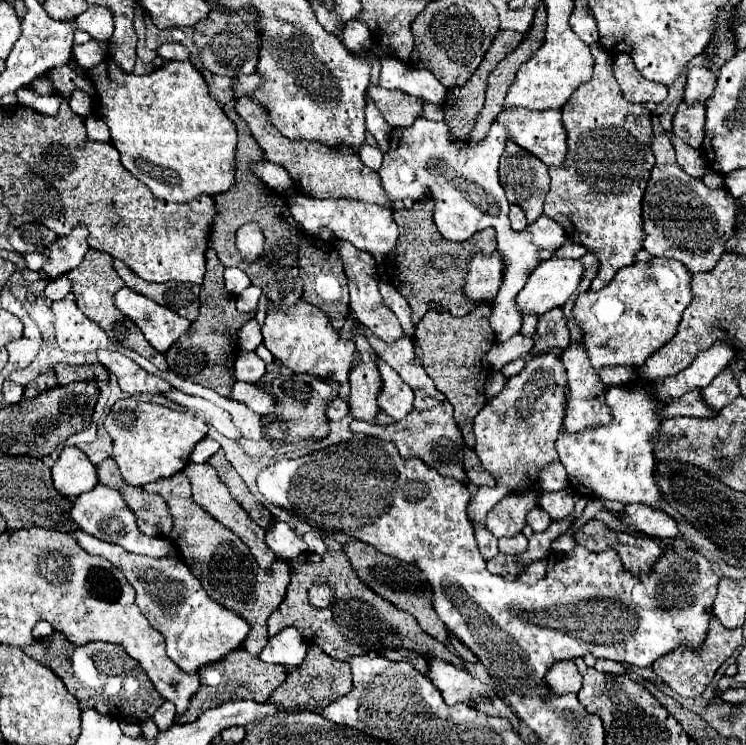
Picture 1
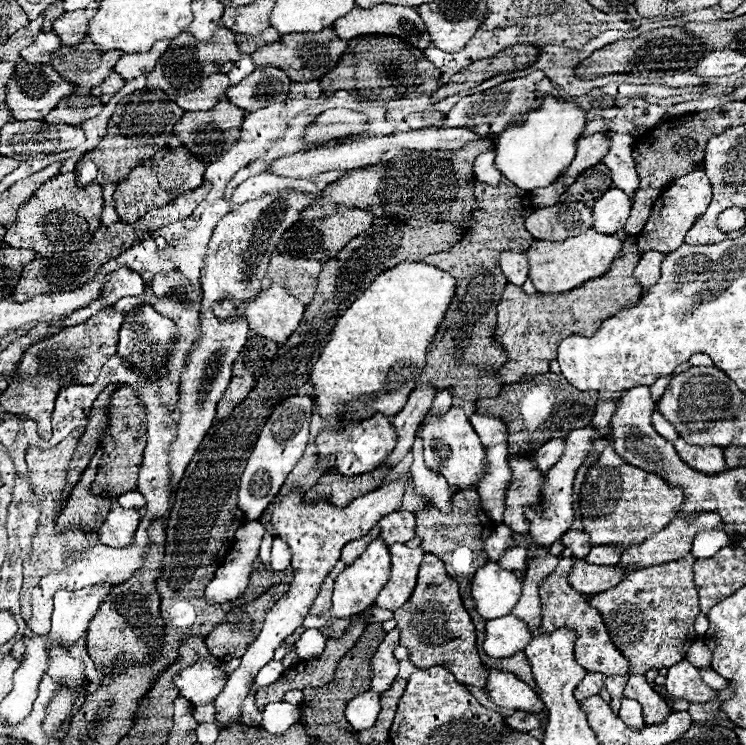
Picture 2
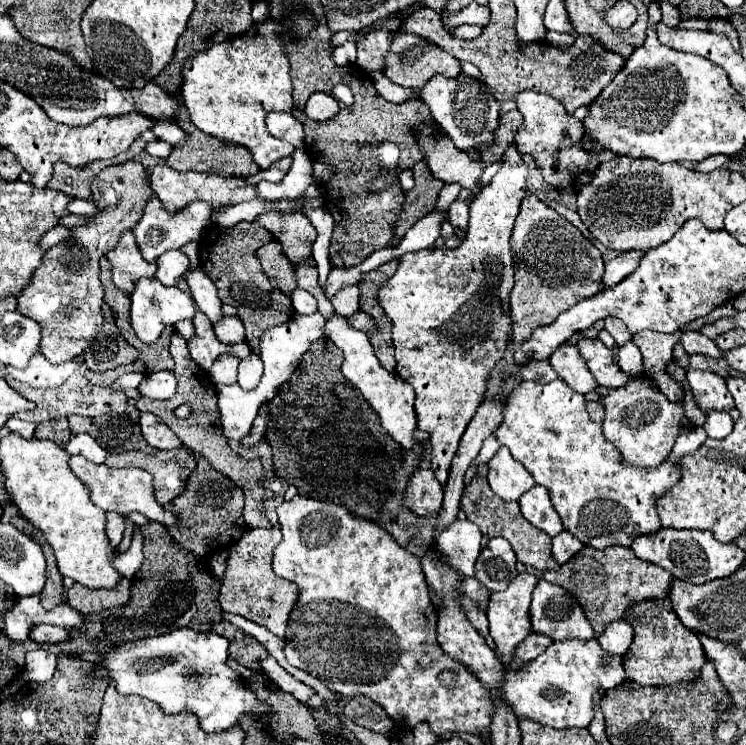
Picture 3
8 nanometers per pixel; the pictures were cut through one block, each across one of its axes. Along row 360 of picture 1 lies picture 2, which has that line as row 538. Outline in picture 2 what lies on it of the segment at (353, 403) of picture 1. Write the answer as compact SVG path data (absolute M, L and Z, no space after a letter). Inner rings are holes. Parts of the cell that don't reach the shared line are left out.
M374 526L366 536L348 542L348 544L342 548L342 556L340 556L340 560L342 560L344 564L352 564L356 558L362 556L362 552L368 548L368 544L370 544L372 540L376 540L378 536L380 536L380 526Z

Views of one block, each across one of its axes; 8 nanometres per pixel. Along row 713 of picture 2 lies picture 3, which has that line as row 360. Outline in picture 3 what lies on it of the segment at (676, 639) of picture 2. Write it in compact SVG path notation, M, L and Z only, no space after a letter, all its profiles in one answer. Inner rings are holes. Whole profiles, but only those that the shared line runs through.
M638 332L634 336L634 344L638 350L642 350L644 358L644 374L650 376L662 392L670 400L678 400L682 394L682 388L672 376L666 372L666 364L672 360L672 348L680 340L682 332L674 334L660 334L660 332Z

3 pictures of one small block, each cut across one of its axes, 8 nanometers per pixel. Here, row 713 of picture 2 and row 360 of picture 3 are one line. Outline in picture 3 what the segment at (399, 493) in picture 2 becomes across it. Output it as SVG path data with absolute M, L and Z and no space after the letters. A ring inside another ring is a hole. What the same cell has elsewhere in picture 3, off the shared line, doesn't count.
M220 356L220 360L214 362L214 366L208 370L212 382L216 384L232 384L236 382L236 368L238 368L240 358L238 356Z

